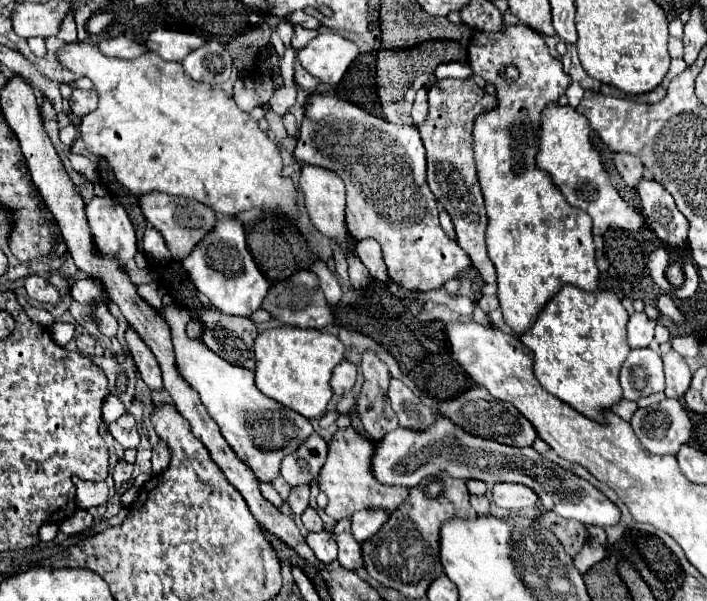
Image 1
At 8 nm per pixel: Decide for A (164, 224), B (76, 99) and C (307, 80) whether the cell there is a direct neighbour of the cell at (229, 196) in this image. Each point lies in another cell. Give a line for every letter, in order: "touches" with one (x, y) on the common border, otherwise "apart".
A: touches (183, 197)
B: touches (96, 105)
C: apart

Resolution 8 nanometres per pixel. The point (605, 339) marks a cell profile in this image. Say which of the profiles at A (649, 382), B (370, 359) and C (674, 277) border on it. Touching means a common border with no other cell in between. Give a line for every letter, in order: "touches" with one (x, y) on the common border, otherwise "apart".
A: touches (619, 374)
B: apart
C: apart

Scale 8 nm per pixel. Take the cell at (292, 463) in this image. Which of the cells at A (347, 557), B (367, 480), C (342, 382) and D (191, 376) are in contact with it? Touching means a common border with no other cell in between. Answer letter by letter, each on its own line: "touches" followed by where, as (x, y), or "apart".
A: apart
B: touches (323, 462)
C: apart
D: touches (293, 452)

